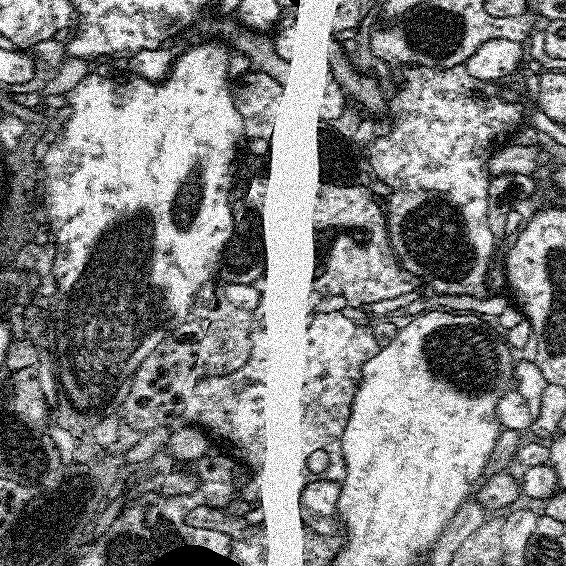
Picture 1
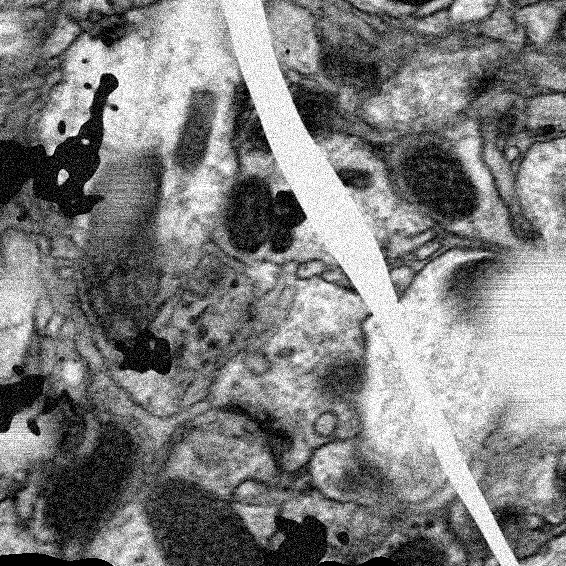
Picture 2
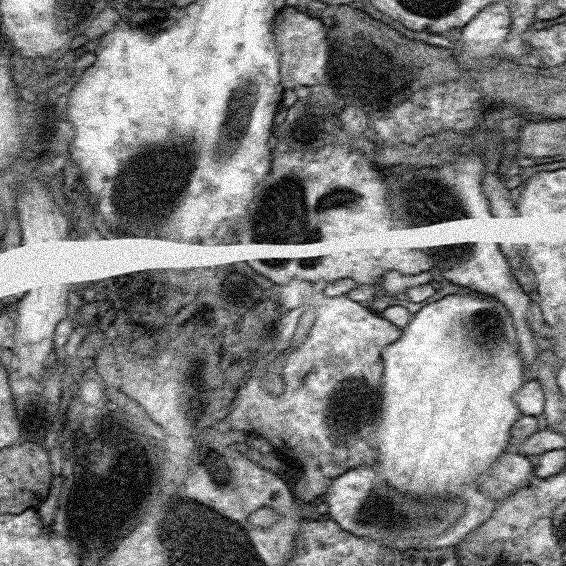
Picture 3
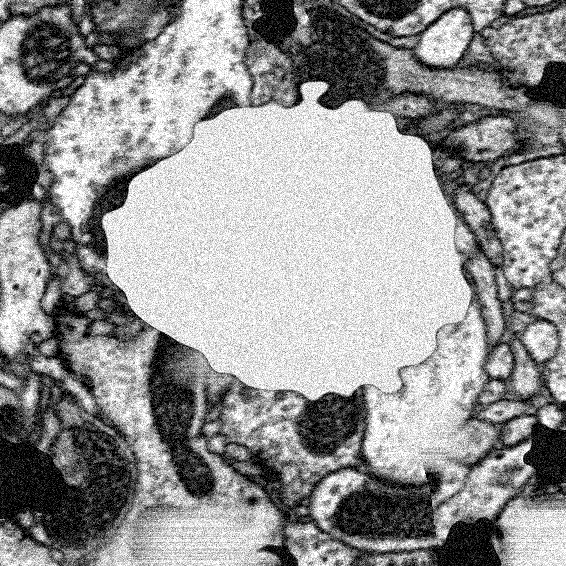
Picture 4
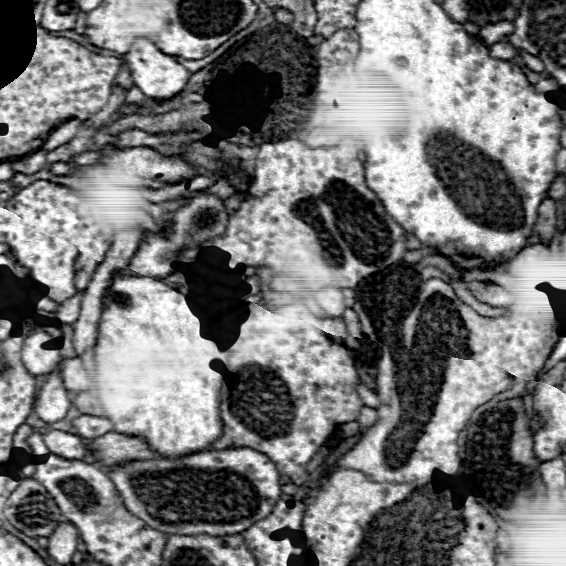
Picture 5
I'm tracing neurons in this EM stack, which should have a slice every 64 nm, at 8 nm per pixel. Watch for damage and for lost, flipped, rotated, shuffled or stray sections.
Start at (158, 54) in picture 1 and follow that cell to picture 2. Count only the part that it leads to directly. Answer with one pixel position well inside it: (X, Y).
(133, 17)

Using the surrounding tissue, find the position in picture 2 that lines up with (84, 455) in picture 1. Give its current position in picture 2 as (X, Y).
(122, 413)

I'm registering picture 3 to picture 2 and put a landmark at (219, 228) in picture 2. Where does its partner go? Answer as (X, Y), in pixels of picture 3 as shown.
(247, 232)

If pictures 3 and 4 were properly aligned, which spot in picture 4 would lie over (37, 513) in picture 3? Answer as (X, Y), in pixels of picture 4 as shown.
(16, 524)

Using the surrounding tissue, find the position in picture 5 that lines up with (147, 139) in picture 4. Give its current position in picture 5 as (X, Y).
(462, 125)

